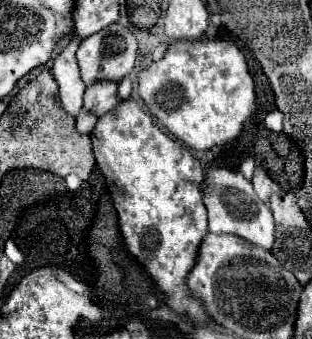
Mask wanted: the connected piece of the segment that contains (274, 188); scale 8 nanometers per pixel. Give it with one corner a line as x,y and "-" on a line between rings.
257,167
257,169
255,169
255,175
253,175
253,187
255,187
255,193
259,195
261,201
269,201
271,195
281,193
281,187
267,175
267,171
265,171
263,167

